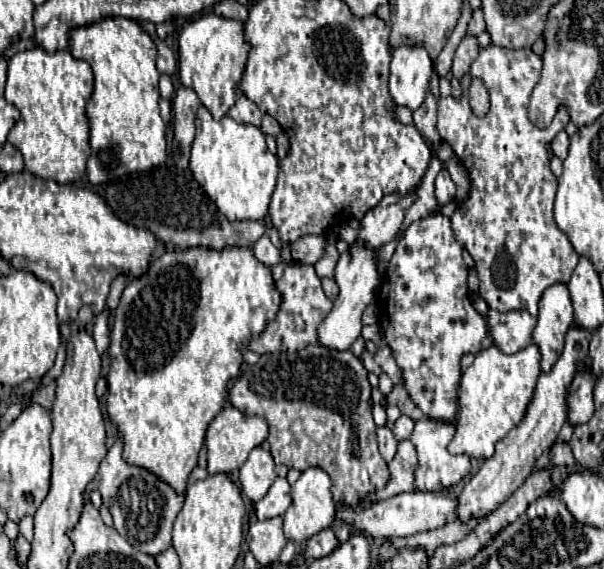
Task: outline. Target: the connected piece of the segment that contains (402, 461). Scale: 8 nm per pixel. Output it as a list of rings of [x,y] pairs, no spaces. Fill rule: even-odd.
[[[401,440],[397,454],[391,462],[391,480],[389,484],[367,496],[367,500],[383,500],[383,498],[391,498],[395,494],[401,492],[413,492],[415,490],[415,470],[417,470],[417,454],[415,454],[415,446],[409,440]]]

